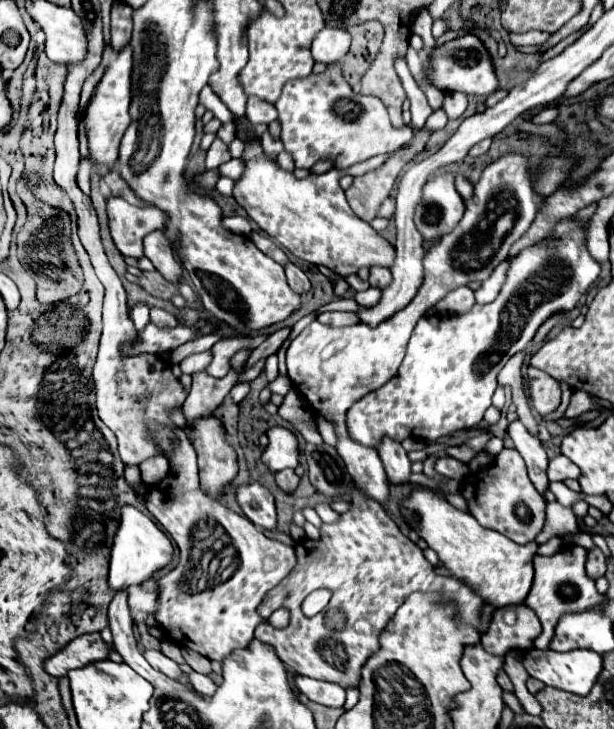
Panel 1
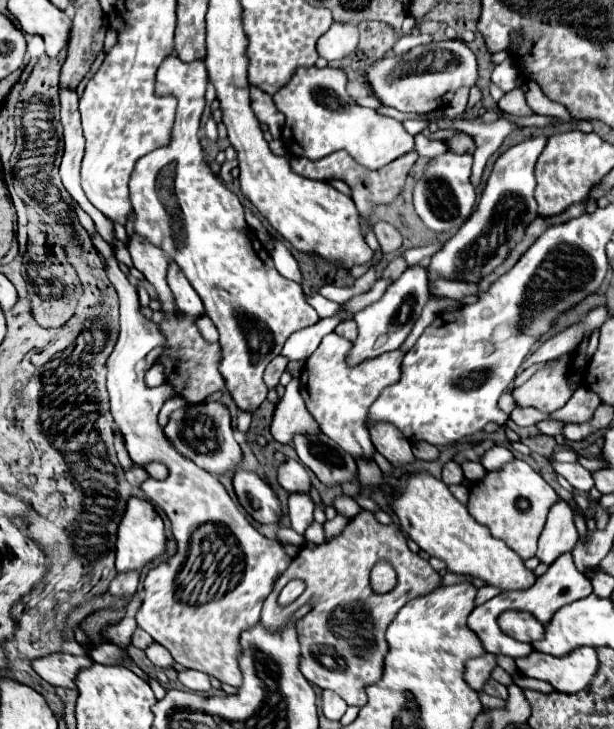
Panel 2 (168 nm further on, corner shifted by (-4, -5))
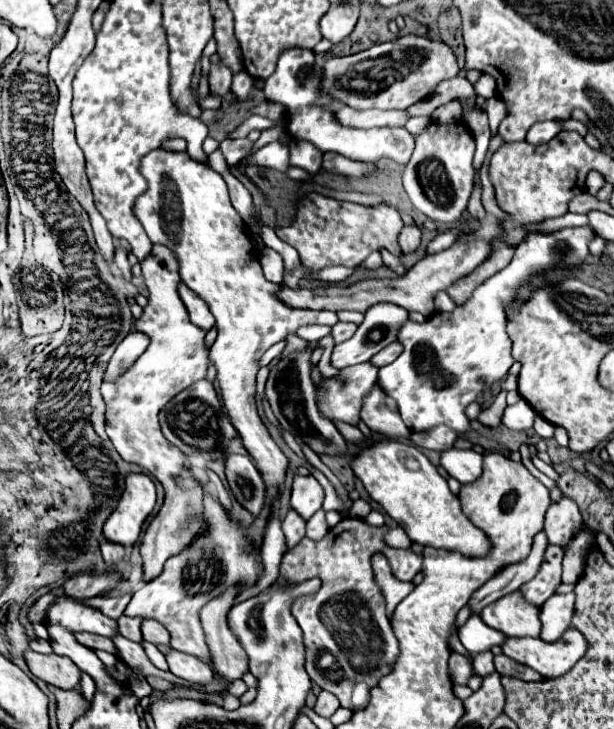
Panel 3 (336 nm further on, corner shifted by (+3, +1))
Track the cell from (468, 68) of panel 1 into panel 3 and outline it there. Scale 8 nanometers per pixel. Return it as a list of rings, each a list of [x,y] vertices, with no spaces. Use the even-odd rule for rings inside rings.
[[[403,35],[347,57],[331,57],[323,65],[323,71],[323,93],[333,95],[353,109],[407,109],[427,99],[441,81],[453,79],[459,73],[459,63],[447,43]]]

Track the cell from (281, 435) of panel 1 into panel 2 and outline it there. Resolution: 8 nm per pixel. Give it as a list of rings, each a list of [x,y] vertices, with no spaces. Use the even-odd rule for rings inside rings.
[[[292,459],[278,467],[278,481],[288,493],[310,493],[312,489],[312,481],[306,467]]]

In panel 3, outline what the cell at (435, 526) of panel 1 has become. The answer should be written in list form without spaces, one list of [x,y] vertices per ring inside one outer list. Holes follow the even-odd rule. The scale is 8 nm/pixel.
[[[385,439],[359,453],[351,467],[363,481],[371,499],[377,501],[401,529],[405,529],[413,543],[445,551],[459,551],[467,557],[485,557],[491,553],[491,539],[463,515],[459,497],[449,491],[447,481],[415,445]]]

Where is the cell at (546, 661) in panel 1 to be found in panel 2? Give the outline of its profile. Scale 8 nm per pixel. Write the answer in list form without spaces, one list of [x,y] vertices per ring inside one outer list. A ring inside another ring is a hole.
[[[578,647],[564,657],[532,651],[528,657],[516,659],[516,665],[520,673],[548,681],[562,693],[576,693],[586,689],[598,671],[598,655],[592,647]]]

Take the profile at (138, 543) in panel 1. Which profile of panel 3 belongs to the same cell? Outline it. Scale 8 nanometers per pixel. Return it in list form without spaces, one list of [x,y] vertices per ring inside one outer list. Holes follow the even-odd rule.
[[[131,473],[125,481],[125,491],[117,509],[111,513],[103,525],[103,535],[111,543],[133,545],[141,531],[145,519],[155,507],[155,485],[145,473]]]

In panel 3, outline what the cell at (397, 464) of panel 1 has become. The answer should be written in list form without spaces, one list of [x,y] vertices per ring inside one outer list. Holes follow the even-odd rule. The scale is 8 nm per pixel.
[[[379,385],[375,387],[375,391],[371,391],[365,397],[363,409],[361,409],[361,419],[373,433],[379,433],[389,439],[409,439],[409,435],[411,435],[407,425],[403,425],[399,411],[395,409],[395,401],[391,401],[379,389]]]

